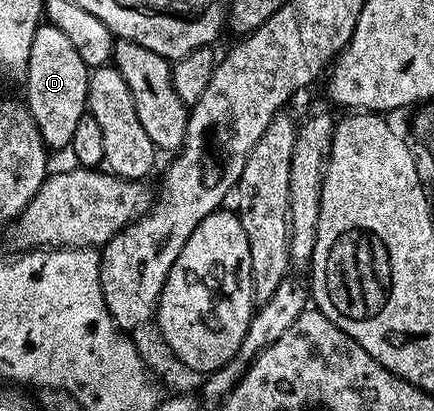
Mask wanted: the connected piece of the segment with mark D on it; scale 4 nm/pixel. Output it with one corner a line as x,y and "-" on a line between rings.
50,24
39,25
33,36
33,48
29,48
25,105
37,124
43,145
52,151
62,146
63,149
70,147
77,120
81,120
87,110
88,73
88,66
83,63
65,32

